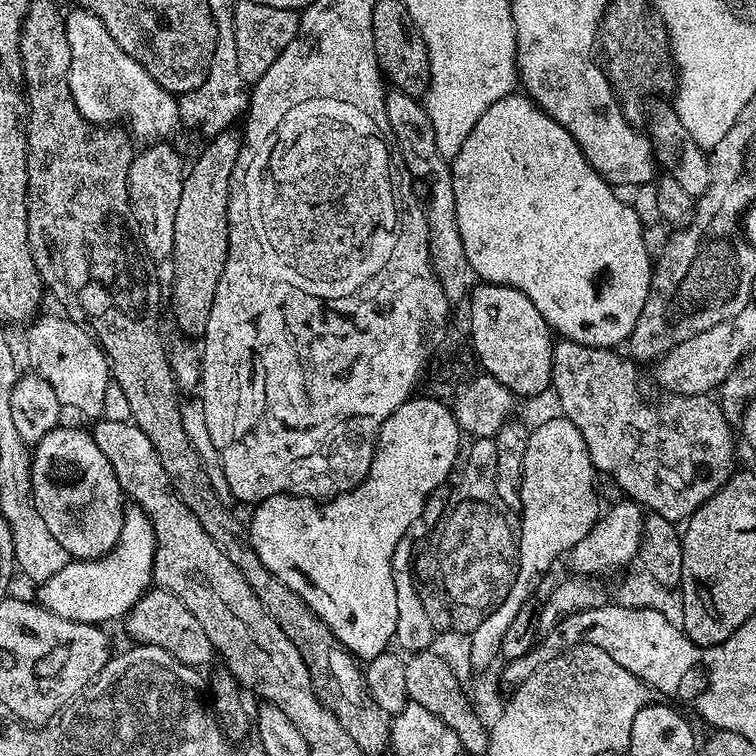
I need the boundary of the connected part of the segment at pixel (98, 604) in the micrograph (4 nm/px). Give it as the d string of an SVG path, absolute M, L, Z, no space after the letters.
M139 506L125 507L122 534L115 546L104 556L98 557L97 560L69 559L68 564L62 566L62 570L58 570L58 574L54 574L54 578L50 578L45 584L39 585L38 603L40 607L47 612L58 614L58 618L97 626L107 625L107 620L116 620L119 616L120 619L127 617L129 610L144 597L145 592L149 591L150 588L147 579L145 579L146 581L140 580L140 555L143 552L144 568L150 570L154 566L154 554L156 553L156 539L154 538L152 523Z

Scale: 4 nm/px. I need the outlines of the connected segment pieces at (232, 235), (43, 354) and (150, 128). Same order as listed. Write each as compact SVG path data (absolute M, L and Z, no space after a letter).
M232 184L228 199L228 257L226 266L222 270L222 278L218 278L218 290L214 294L214 302L210 306L210 318L206 318L206 330L202 337L198 402L204 407L210 439L220 451L222 470L226 470L226 482L230 482L230 490L241 505L244 503L248 504L247 506L255 506L266 498L285 494L308 496L311 500L327 502L333 496L354 491L368 476L372 465L374 441L377 439L380 427L386 422L386 418L390 418L390 414L398 410L398 406L409 403L410 397L417 391L416 384L418 388L418 381L426 368L426 349L429 347L430 337L441 327L439 324L447 318L450 305L430 262L427 215L408 216L408 190L409 188L396 188L396 184Z
M43 316L27 325L28 360L36 367L33 369L46 378L46 382L50 382L54 394L58 394L65 409L77 408L84 416L103 417L104 407L108 404L110 373L108 357L100 348L95 335L85 325L84 329L64 316Z
M79 6L73 7L72 13L64 16L64 37L68 43L68 53L70 54L70 66L68 67L68 85L70 94L74 98L76 108L84 119L93 126L116 126L125 120L127 131L133 141L141 140L141 145L148 146L153 142L164 142L169 139L168 135L175 130L176 124L181 123L180 106L177 97L171 92L167 92L162 85L154 82L150 74L114 38L110 38L110 30L102 26L102 22L93 12L89 12Z

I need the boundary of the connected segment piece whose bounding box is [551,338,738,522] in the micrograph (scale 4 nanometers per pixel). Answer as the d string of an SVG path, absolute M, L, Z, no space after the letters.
M557 339L552 345L552 386L551 391L556 392L556 400L560 403L563 419L574 422L586 442L586 450L590 454L590 462L597 473L613 476L618 487L624 491L623 495L627 499L635 500L641 508L649 513L661 516L673 522L687 521L689 516L693 516L696 511L710 499L714 493L728 481L732 473L737 471L736 464L736 440L732 437L733 425L724 417L724 412L720 409L719 403L711 395L701 394L698 396L678 396L669 395L668 400L660 400L657 404L651 404L644 397L644 392L640 389L640 380L636 377L637 365L631 359L619 356L619 351L612 348L595 348L579 344L573 340Z

